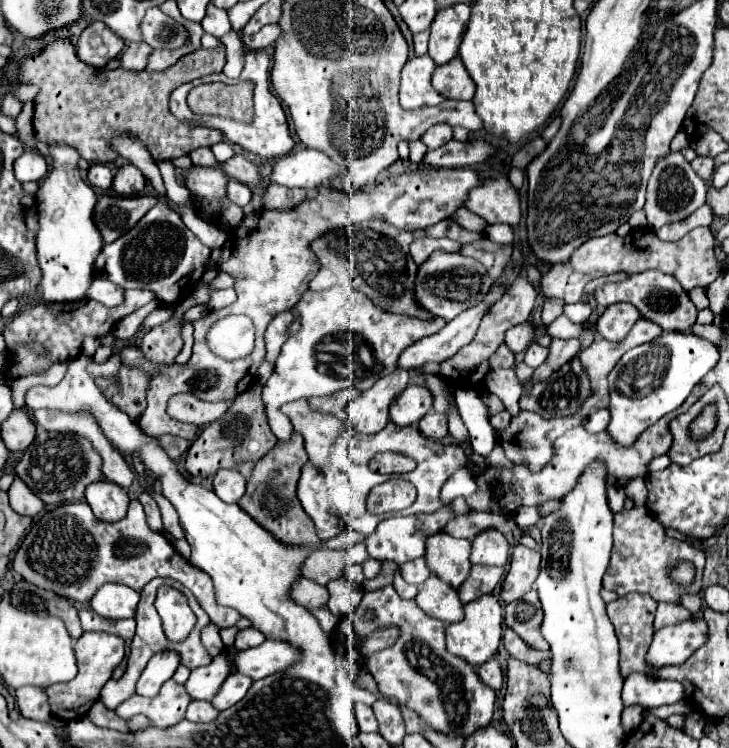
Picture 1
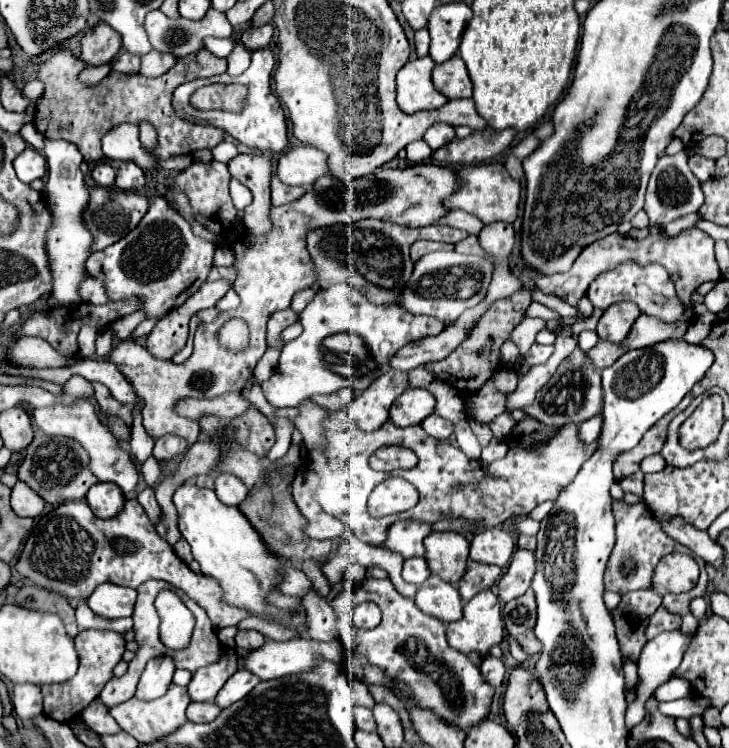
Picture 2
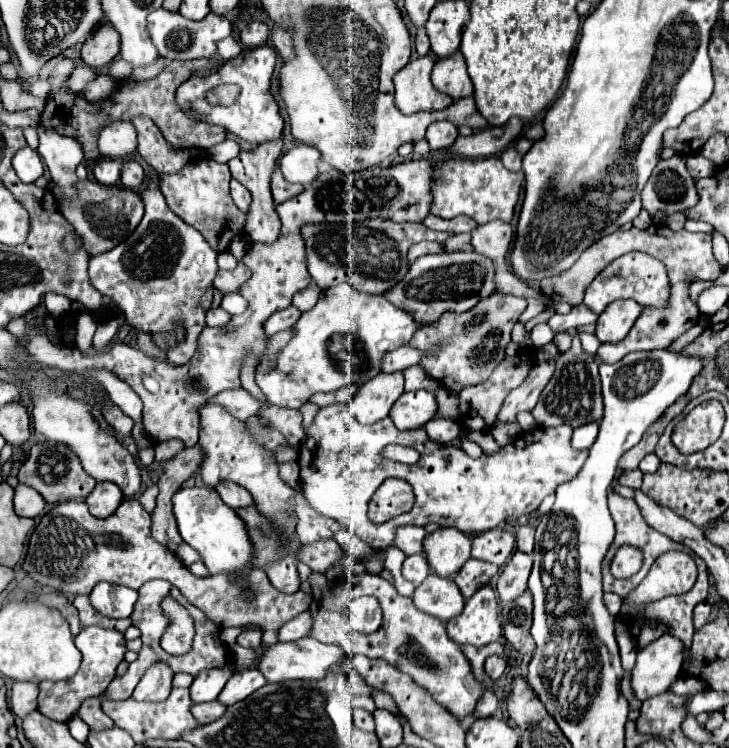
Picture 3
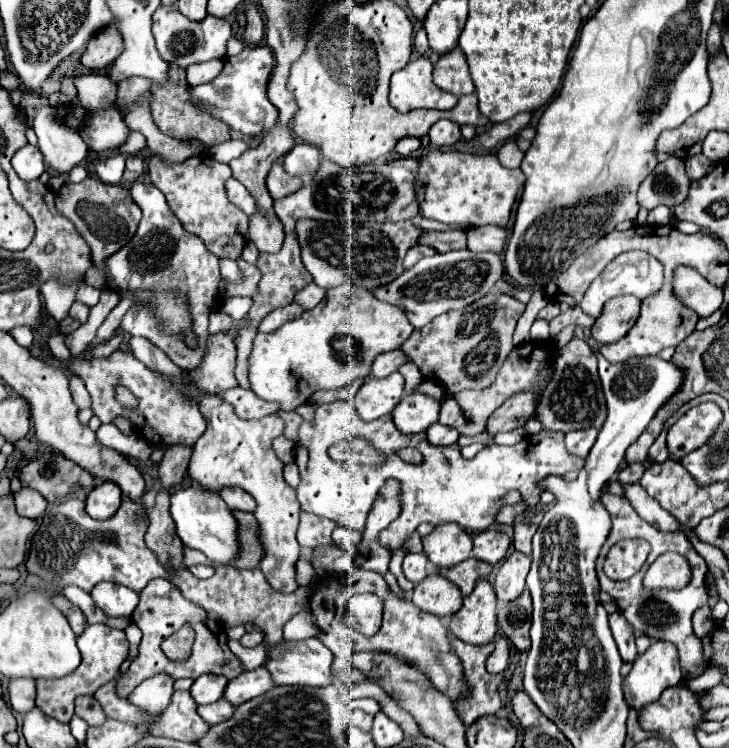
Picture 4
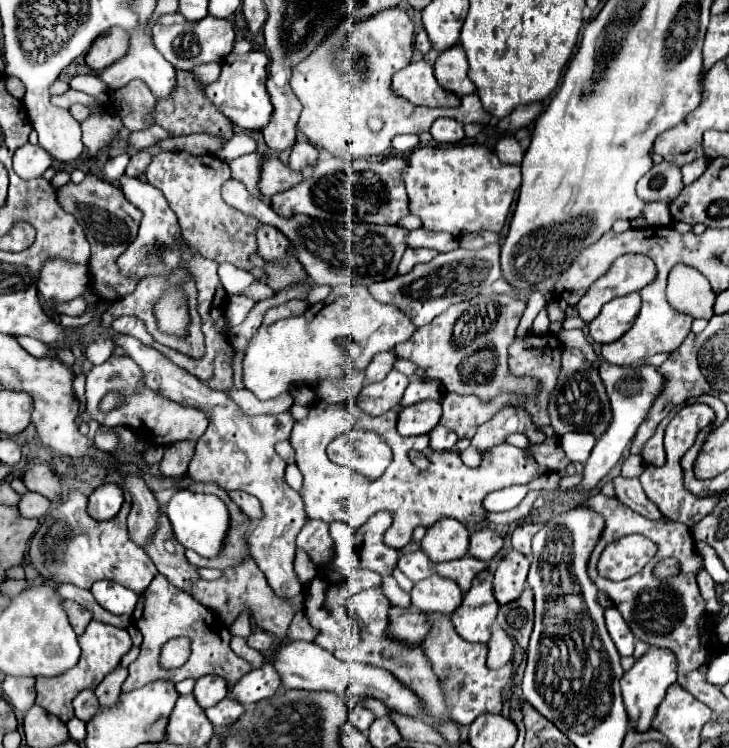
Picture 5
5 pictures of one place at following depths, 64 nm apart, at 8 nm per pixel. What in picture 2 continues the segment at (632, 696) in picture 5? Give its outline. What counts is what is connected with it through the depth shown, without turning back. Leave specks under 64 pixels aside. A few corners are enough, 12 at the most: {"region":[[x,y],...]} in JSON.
{"region":[[658,634],[638,658],[638,700],[674,678],[692,636]]}

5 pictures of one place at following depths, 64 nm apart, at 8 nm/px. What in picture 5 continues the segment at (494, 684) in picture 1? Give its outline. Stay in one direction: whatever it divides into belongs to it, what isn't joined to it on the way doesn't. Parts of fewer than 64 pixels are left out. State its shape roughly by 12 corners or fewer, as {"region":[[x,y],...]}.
{"region":[[500,626],[488,642],[488,668],[504,666],[514,644]]}

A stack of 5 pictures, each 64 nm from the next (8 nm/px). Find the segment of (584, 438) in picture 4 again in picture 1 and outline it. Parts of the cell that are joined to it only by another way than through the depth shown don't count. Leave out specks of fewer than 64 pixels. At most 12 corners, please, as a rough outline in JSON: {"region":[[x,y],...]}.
{"region":[[596,410],[584,422],[590,434],[608,426],[608,410]]}

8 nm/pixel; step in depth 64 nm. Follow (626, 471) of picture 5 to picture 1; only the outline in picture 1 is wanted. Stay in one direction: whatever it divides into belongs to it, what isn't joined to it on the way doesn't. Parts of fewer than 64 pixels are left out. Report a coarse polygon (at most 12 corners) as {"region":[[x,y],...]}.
{"region":[[632,478],[624,492],[636,504],[646,502],[644,478]]}

